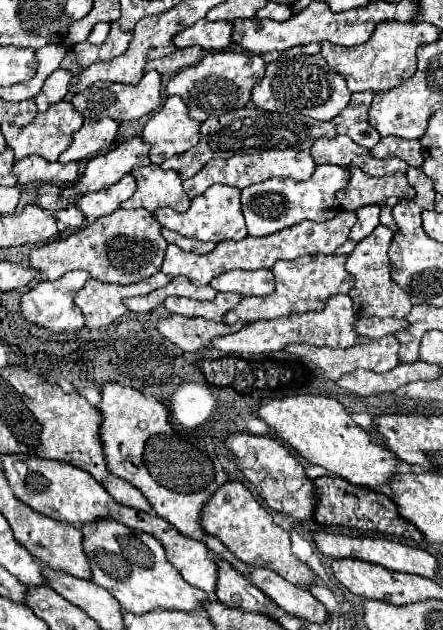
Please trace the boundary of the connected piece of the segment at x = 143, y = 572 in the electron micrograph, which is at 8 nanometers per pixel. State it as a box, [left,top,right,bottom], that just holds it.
[83,520,215,614]

